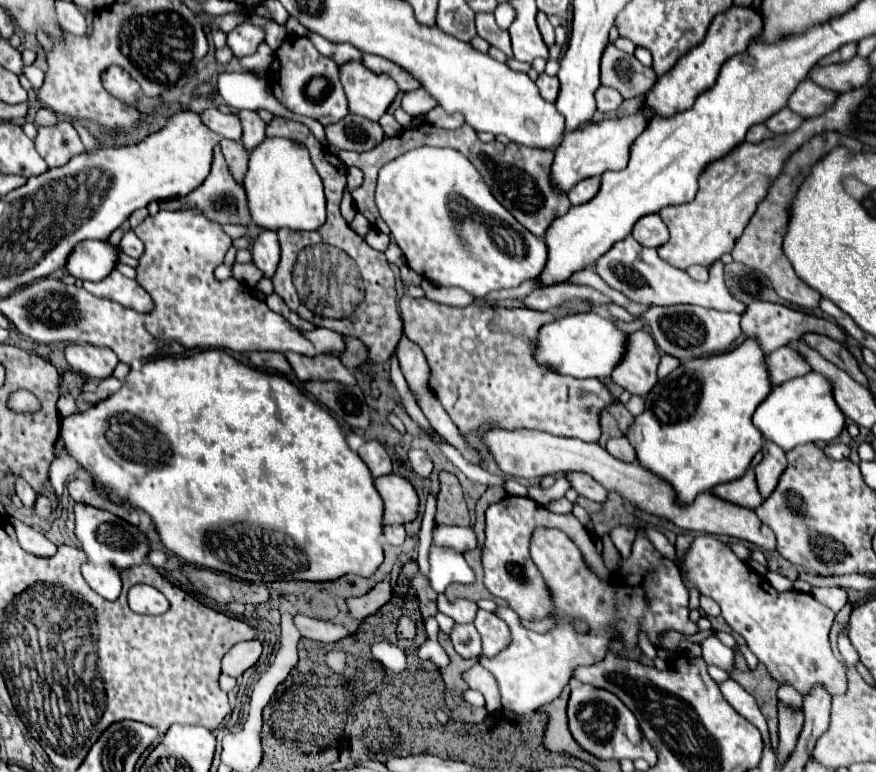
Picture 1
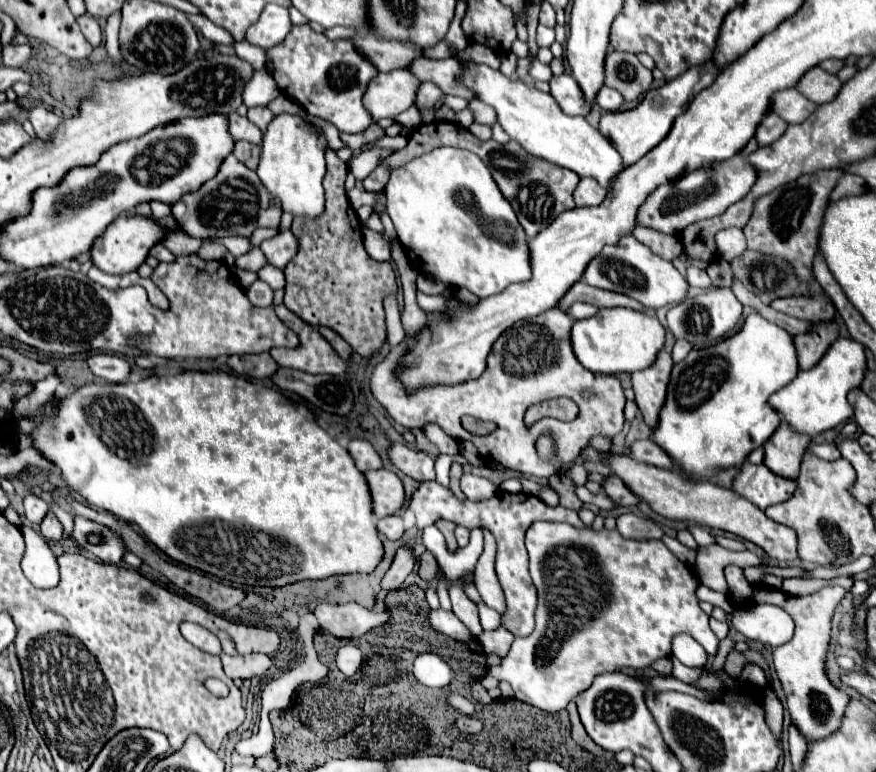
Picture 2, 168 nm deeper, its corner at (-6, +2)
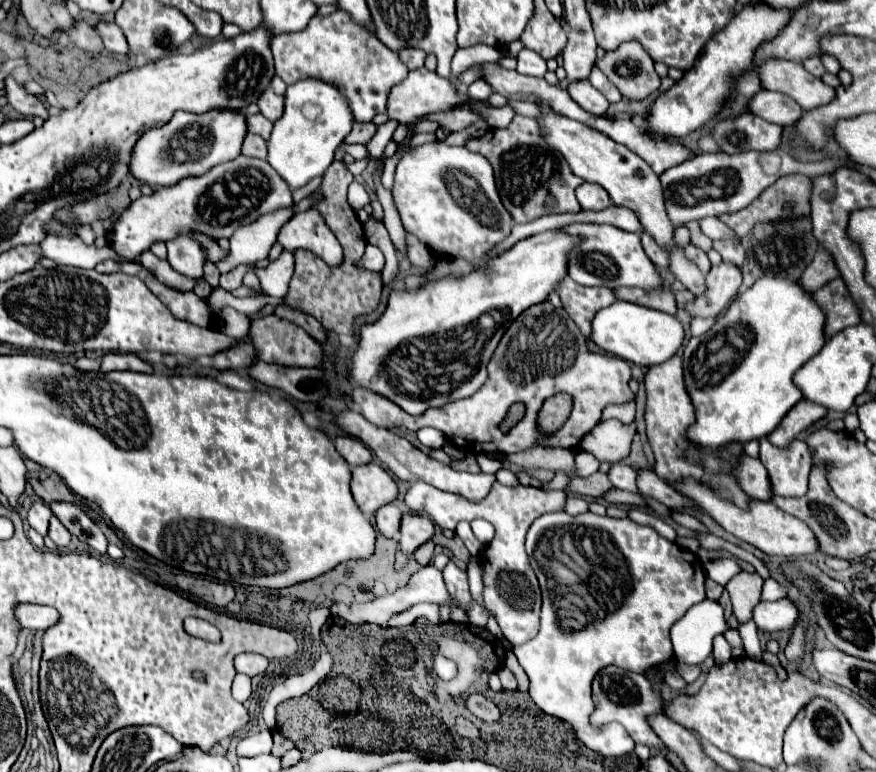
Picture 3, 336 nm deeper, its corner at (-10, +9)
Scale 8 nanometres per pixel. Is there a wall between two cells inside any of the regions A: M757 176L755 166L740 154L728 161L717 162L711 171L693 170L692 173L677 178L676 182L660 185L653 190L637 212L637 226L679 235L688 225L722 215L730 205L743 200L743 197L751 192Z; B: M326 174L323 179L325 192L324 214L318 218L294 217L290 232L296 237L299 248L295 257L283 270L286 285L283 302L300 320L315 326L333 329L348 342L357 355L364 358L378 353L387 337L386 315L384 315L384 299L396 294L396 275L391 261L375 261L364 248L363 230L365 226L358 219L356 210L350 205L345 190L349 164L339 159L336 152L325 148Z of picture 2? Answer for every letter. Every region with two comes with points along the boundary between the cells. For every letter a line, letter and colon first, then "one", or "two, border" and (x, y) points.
A: one
B: one

